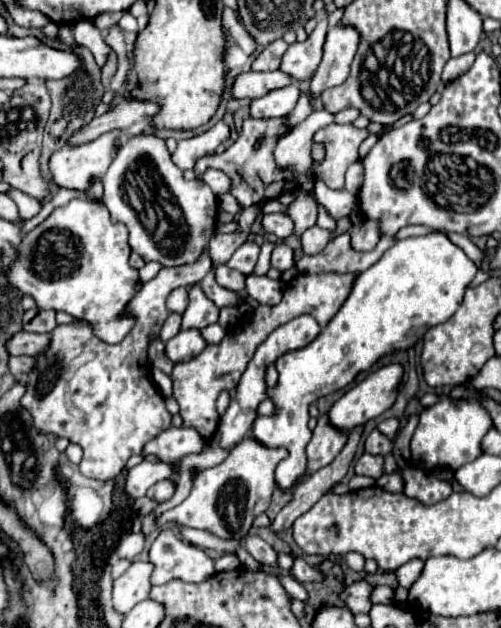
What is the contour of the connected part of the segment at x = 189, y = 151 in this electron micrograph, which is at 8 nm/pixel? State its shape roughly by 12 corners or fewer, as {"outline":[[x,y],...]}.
{"outline":[[221,120],[205,134],[181,140],[173,162],[181,170],[213,154],[229,140],[231,128]]}

